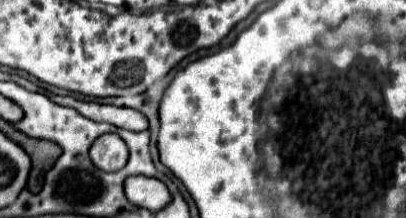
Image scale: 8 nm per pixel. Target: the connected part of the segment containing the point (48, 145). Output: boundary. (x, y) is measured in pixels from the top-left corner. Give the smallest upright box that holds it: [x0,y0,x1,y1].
[18,135,62,193]

